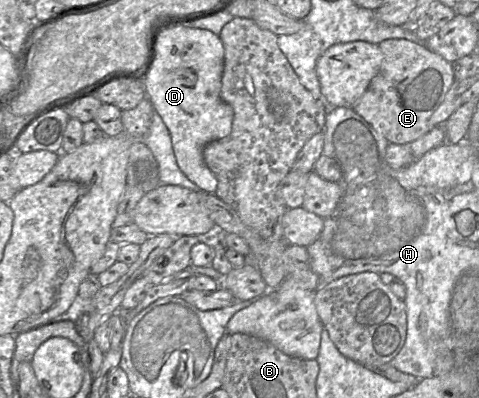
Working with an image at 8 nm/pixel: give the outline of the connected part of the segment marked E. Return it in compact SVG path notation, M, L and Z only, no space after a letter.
M391 38L378 45L383 53L381 67L353 109L389 143L407 144L431 129L429 118L455 81L454 69L425 45L408 39Z

